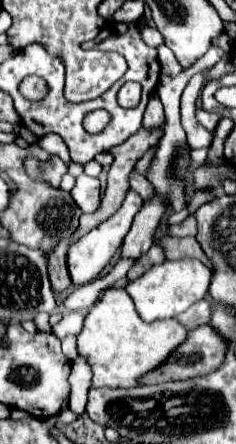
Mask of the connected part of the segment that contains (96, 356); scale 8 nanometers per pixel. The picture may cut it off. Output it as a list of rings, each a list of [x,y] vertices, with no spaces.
[[[110,287],[88,311],[84,327],[76,337],[76,349],[92,369],[92,387],[136,387],[136,379],[164,363],[182,339],[186,339],[186,329],[176,319],[146,323],[134,311],[130,295],[124,289]]]

